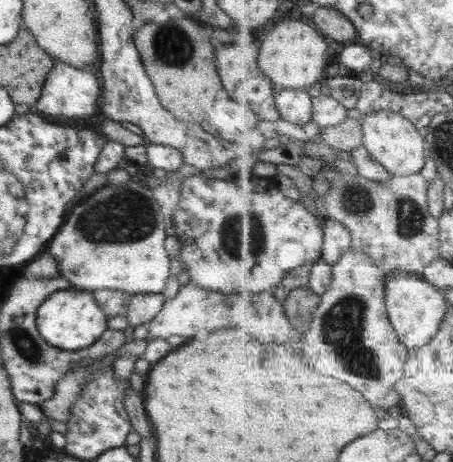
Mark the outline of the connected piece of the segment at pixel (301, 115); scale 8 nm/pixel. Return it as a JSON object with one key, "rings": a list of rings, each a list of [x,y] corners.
{"rings":[[[279,89],[275,100],[282,119],[296,125],[313,121],[313,97],[306,89]]]}

